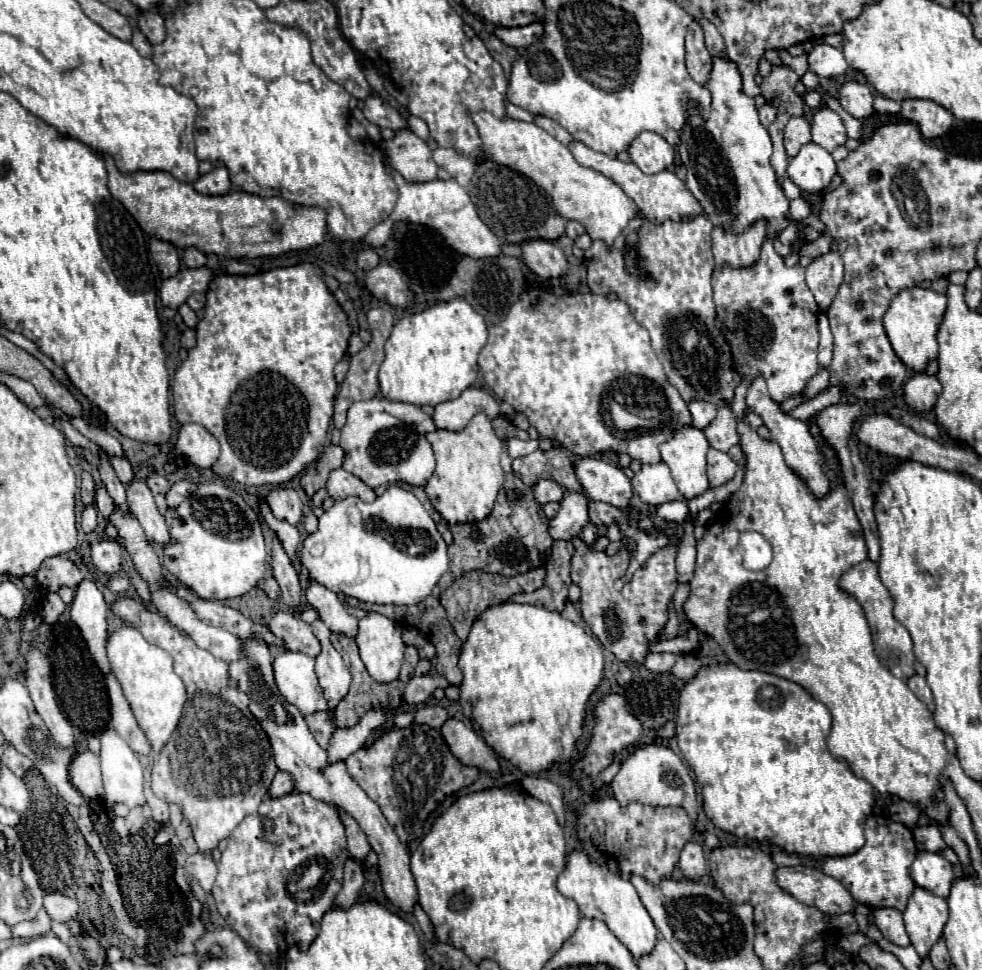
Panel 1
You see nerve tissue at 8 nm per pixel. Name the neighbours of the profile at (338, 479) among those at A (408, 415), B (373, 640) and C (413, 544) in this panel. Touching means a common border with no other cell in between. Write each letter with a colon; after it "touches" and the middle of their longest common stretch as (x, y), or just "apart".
A: touches (357, 477)
B: apart
C: touches (357, 497)

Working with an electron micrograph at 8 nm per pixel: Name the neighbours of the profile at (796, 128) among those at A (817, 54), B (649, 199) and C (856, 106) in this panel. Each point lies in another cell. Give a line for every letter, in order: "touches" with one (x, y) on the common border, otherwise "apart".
A: apart
B: apart
C: apart

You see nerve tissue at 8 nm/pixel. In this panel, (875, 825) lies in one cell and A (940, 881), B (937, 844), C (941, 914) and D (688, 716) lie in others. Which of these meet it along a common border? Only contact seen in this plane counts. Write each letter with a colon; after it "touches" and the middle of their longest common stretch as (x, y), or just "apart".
A: touches (909, 874)
B: touches (914, 841)
C: touches (909, 898)
D: touches (858, 849)

